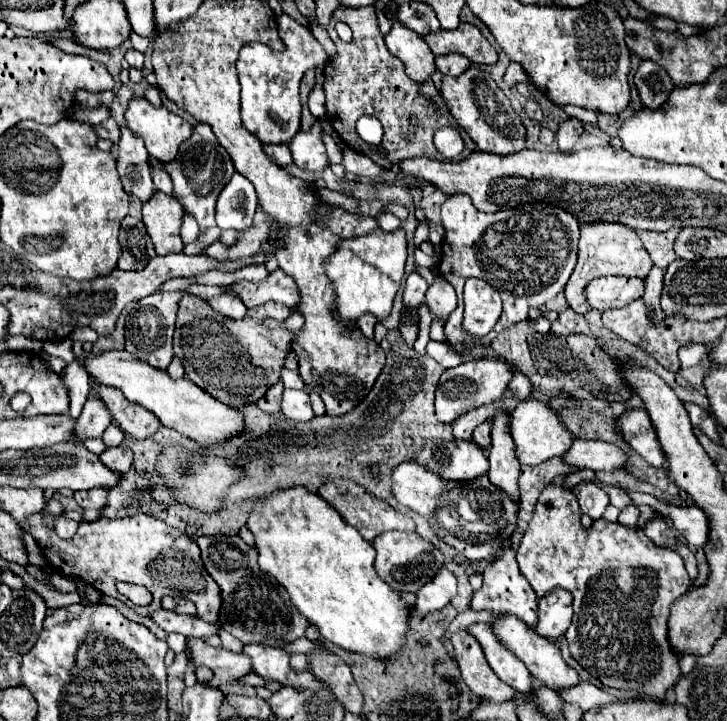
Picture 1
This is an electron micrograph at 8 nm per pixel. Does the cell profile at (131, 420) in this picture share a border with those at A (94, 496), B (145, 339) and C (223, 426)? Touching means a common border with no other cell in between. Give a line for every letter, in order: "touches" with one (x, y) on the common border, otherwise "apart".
A: apart
B: apart
C: touches (135, 402)

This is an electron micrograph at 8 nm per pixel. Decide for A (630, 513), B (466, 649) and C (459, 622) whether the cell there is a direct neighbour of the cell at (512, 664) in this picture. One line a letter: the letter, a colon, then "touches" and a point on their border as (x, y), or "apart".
A: apart
B: touches (489, 663)
C: touches (477, 622)

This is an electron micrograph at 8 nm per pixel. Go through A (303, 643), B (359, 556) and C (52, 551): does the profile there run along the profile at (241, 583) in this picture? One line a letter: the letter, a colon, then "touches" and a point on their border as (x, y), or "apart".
A: touches (294, 640)
B: touches (281, 585)
C: touches (210, 576)

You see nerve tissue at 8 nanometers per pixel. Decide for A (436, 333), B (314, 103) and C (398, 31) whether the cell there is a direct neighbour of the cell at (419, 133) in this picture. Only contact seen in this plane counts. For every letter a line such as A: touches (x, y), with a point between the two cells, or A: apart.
A: apart
B: touches (324, 101)
C: touches (403, 64)

